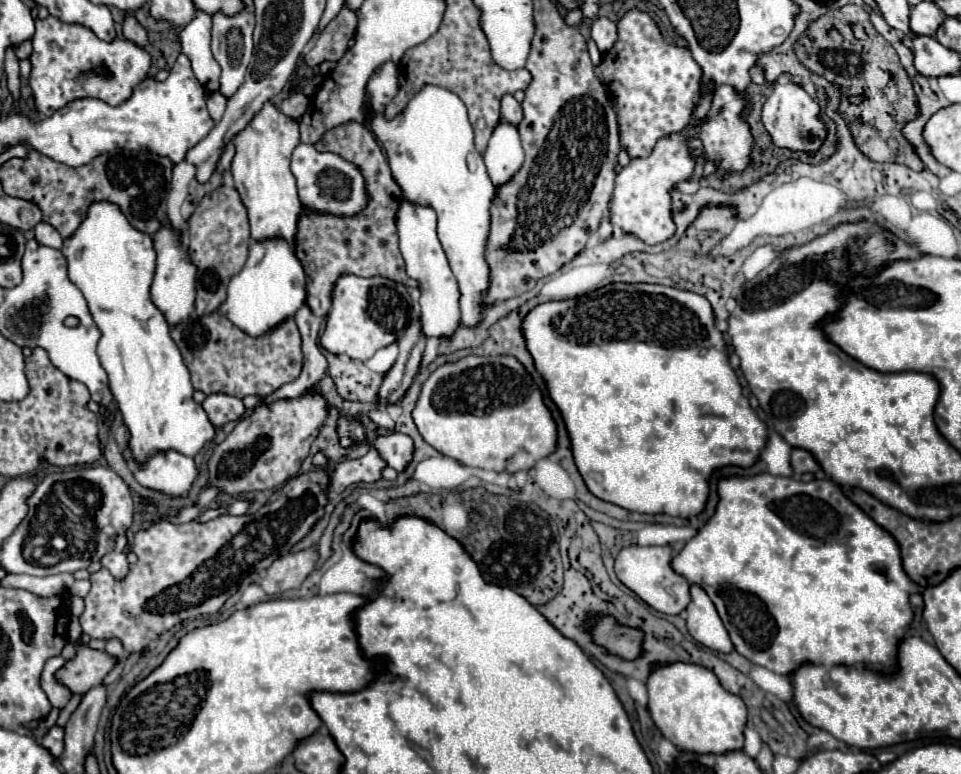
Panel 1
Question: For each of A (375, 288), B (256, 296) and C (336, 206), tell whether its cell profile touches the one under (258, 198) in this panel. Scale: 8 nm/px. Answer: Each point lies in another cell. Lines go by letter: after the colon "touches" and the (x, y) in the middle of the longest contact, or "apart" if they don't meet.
A: apart
B: touches (275, 237)
C: touches (294, 176)

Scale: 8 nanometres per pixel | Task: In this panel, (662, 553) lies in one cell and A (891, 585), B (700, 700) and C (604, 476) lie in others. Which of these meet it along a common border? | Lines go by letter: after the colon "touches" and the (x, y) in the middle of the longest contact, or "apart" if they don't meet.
A: touches (675, 571)
B: apart
C: apart

